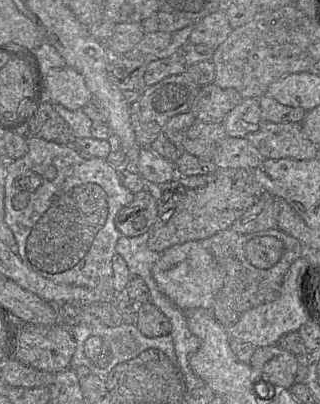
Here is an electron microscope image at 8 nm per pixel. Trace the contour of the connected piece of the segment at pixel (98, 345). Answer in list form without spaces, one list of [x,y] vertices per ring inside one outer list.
[[[83,305],[82,320],[70,330],[76,343],[70,368],[85,366],[91,373],[104,381],[117,364],[132,359],[140,350],[150,346],[161,349],[173,363],[178,364],[173,338],[170,333],[165,336],[150,338],[144,336],[135,324],[122,323],[119,326],[109,327],[102,324],[95,315],[86,313],[86,305]]]

